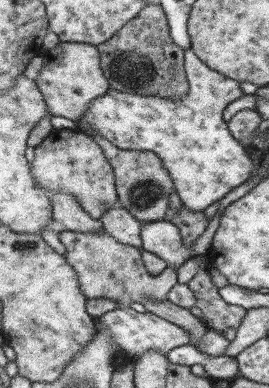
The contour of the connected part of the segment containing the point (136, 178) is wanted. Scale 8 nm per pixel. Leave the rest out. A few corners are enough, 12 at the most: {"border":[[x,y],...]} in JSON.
{"border":[[84,126],[114,174],[115,203],[163,221],[174,190],[151,151],[121,150]]}

